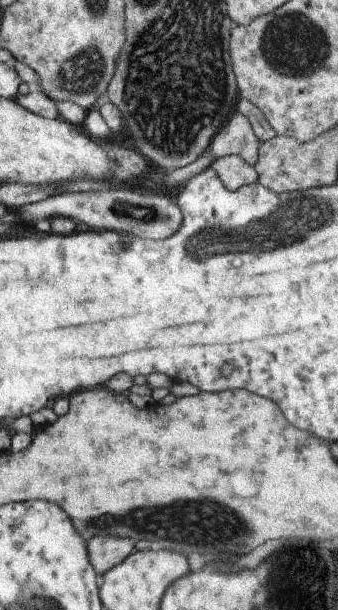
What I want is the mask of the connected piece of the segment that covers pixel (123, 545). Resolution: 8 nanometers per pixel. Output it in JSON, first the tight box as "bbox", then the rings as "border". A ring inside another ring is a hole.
{"bbox":[87,536,135,576],"border":[[[95,536],[87,542],[90,559],[99,576],[109,572],[131,556],[135,542],[131,538],[113,538],[113,536]]]}

